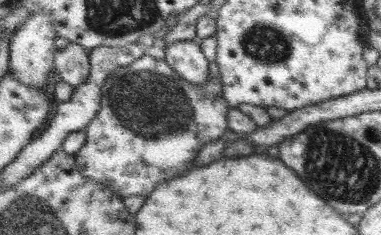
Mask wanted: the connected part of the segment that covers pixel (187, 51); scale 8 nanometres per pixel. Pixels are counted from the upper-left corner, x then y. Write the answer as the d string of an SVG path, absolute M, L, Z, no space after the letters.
M196 41L175 42L165 50L165 59L186 82L195 87L207 85L209 78L209 59Z

